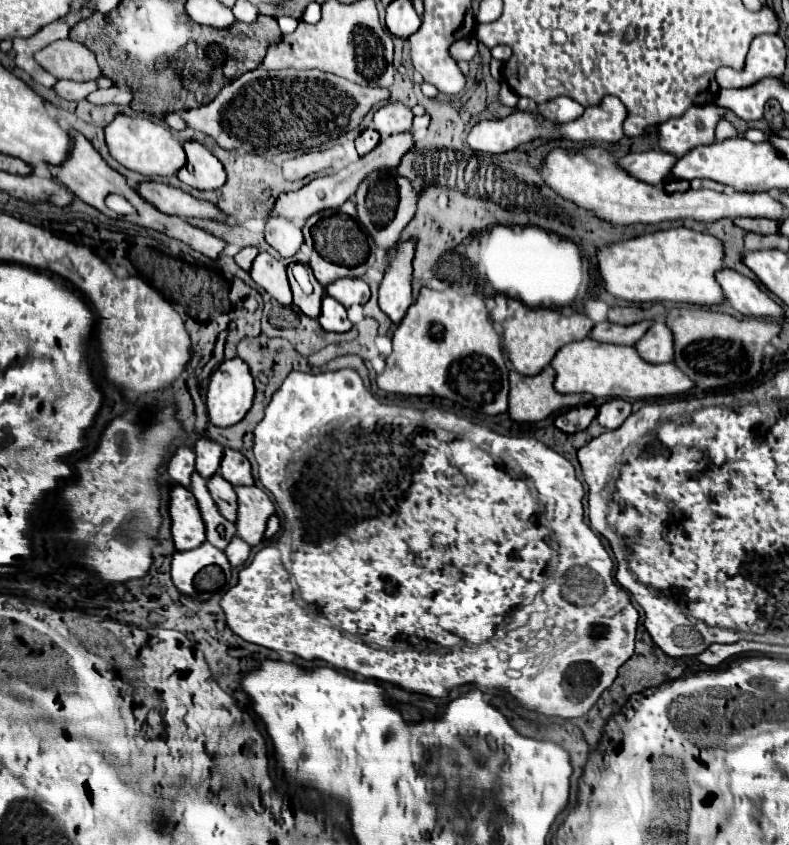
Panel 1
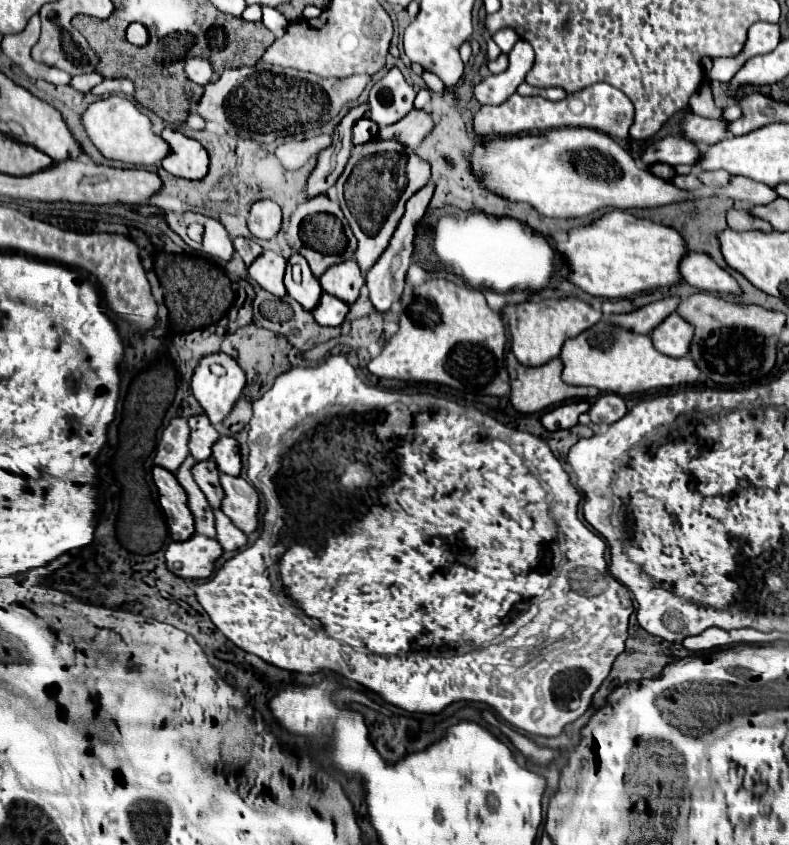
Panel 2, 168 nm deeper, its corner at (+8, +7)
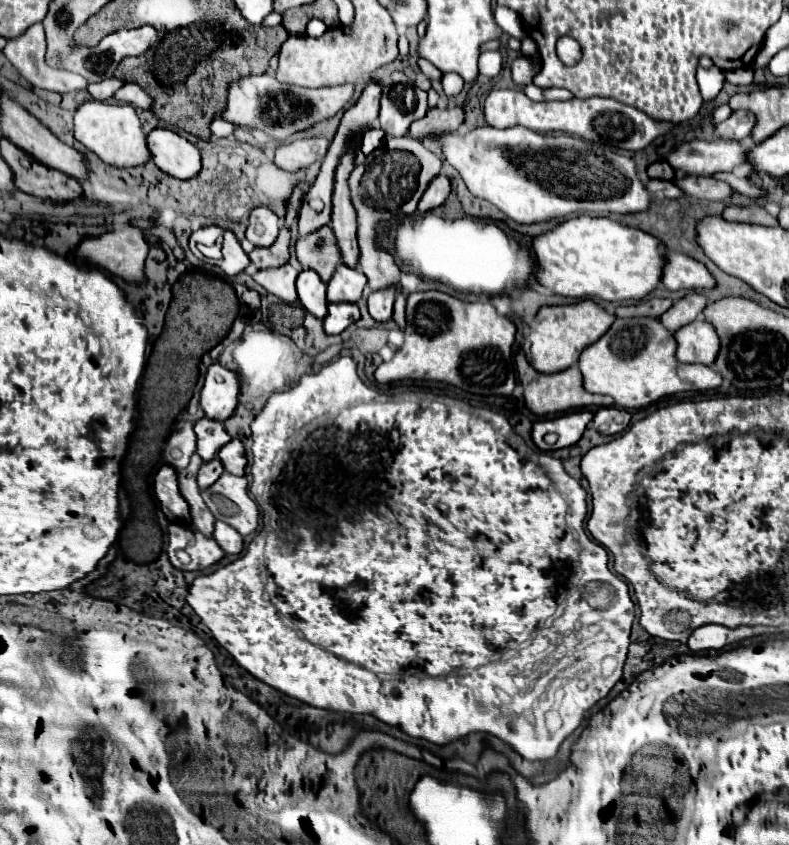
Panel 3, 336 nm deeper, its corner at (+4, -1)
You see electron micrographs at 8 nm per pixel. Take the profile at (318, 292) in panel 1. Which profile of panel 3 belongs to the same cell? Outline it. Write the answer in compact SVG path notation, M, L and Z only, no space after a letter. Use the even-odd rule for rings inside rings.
M303 270L297 278L297 294L301 304L311 312L315 318L327 316L327 298L325 298L325 284L313 270Z

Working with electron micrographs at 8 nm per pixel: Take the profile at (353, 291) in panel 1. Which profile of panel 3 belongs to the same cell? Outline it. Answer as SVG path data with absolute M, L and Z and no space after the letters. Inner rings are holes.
M341 264L327 284L327 300L329 302L357 302L363 294L365 282L367 280L361 270Z

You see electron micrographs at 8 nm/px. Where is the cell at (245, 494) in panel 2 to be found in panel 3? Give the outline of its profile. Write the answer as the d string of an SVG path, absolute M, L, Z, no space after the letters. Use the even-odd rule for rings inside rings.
M223 472L213 486L201 490L201 496L217 520L227 522L241 536L255 532L259 508L247 494L245 476L233 476L229 472Z

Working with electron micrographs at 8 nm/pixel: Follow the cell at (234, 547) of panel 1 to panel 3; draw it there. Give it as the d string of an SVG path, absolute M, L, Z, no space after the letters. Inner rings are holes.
M215 522L215 532L213 538L217 540L217 544L227 552L227 554L239 554L243 550L243 538L241 534L231 528L225 522Z

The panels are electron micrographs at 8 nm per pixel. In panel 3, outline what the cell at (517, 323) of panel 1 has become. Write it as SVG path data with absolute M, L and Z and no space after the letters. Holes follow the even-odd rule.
M581 300L569 306L543 306L535 320L529 324L529 334L525 336L523 350L527 352L527 360L539 372L553 374L561 372L579 362L581 352L597 342L615 322L613 314L607 314L593 300Z

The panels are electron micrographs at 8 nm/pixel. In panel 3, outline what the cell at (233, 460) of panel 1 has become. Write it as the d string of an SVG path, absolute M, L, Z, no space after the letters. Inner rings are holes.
M231 440L229 444L225 444L219 452L219 458L225 466L227 472L235 474L235 476L243 476L245 474L245 464L247 464L247 458L245 458L245 448L239 440Z

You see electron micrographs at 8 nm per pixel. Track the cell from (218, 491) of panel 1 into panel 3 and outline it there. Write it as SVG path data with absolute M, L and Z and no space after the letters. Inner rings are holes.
M213 458L209 462L205 462L201 468L199 468L199 476L197 476L197 484L199 488L209 488L211 484L215 484L219 480L219 476L223 474L223 464L219 458Z

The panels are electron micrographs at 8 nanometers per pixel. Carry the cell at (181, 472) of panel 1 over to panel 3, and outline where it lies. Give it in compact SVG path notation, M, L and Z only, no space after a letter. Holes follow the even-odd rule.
M179 420L165 442L163 458L175 470L183 470L189 464L191 454L195 452L195 432L191 420Z

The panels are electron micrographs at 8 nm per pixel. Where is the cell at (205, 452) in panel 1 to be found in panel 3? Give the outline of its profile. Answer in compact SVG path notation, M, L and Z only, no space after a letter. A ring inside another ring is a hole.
M211 418L197 420L195 434L197 434L197 454L203 458L203 462L213 460L217 452L231 440L223 422Z

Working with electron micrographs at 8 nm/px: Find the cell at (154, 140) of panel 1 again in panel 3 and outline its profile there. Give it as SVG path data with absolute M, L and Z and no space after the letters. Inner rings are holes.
M89 100L83 102L73 116L75 124L75 138L91 152L95 152L103 162L119 168L139 166L145 164L151 154L147 152L145 132L141 130L141 122L135 114L135 108L129 104L111 104L111 102L97 102Z

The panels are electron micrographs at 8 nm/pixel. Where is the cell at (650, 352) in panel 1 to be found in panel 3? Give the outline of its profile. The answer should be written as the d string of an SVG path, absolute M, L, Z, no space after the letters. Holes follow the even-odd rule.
M703 318L683 326L675 332L677 338L677 356L687 364L707 364L711 366L719 354L719 334Z

